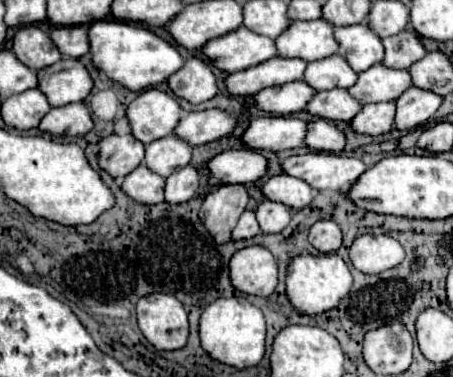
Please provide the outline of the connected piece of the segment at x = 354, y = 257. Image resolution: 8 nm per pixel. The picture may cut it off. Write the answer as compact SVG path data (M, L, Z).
M362 235L350 245L348 255L358 271L382 273L404 259L404 249L390 235Z

